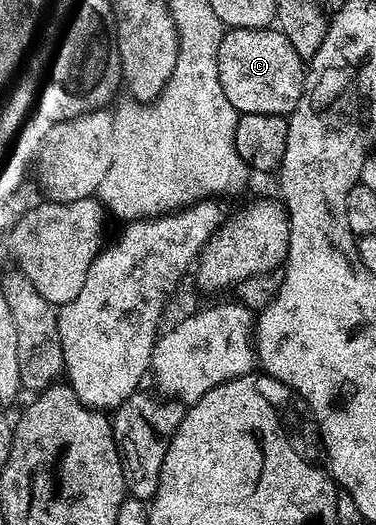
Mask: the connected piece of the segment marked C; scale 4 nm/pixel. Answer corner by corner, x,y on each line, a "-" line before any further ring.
232,28
220,44
219,80
239,114
288,116
307,91
305,60
278,28

